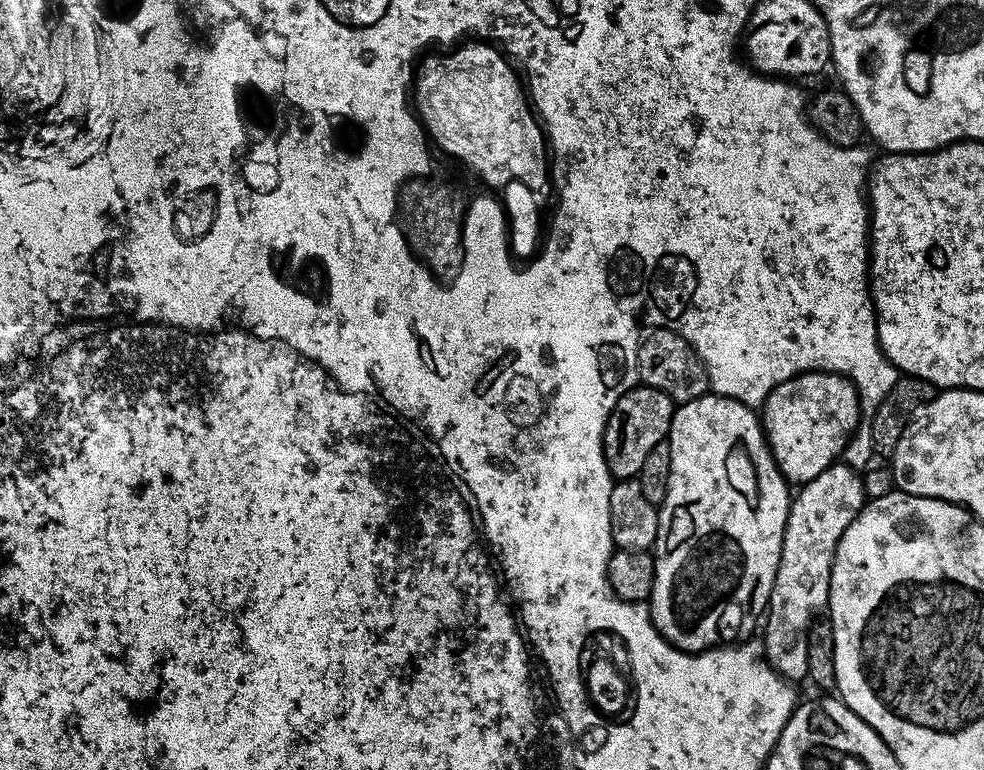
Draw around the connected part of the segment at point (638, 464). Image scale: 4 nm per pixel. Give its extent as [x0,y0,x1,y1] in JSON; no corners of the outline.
[604,386,673,480]

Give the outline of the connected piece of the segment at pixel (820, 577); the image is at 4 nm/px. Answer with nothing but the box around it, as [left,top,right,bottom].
[762,462,866,682]

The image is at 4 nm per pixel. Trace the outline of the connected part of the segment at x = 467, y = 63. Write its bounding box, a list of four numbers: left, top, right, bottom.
[414,43,550,194]

